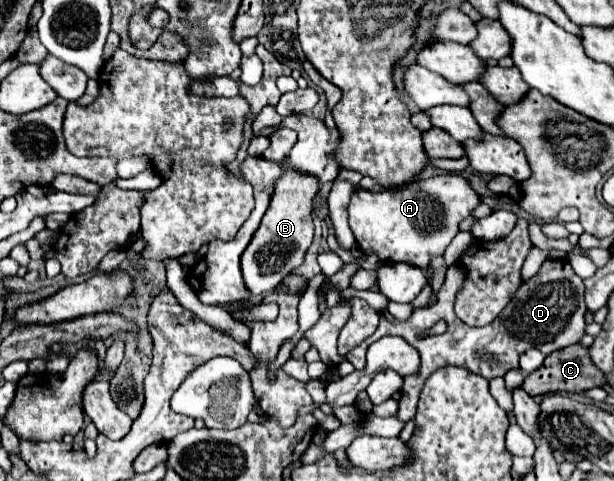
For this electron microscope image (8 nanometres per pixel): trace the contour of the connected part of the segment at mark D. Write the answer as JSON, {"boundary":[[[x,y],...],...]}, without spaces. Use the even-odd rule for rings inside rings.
{"boundary":[[[568,259],[544,261],[538,275],[524,281],[520,285],[520,289],[516,291],[514,299],[502,309],[498,319],[494,319],[486,327],[470,327],[454,313],[455,296],[463,283],[463,278],[456,269],[461,268],[454,264],[446,271],[444,283],[440,293],[438,293],[438,303],[434,307],[415,308],[408,321],[398,321],[388,311],[382,311],[380,313],[380,325],[378,325],[376,333],[370,335],[366,341],[362,341],[358,347],[354,347],[346,355],[348,361],[356,369],[362,369],[366,363],[366,349],[384,335],[400,335],[412,347],[418,349],[418,353],[422,357],[422,365],[420,365],[418,375],[404,379],[402,399],[400,399],[400,409],[398,409],[400,421],[410,421],[414,417],[418,395],[422,391],[422,381],[426,381],[432,375],[432,371],[438,371],[446,365],[462,365],[462,367],[474,371],[486,379],[492,379],[492,377],[504,375],[508,369],[516,369],[520,355],[532,347],[536,347],[544,355],[548,355],[554,349],[562,349],[562,347],[568,347],[570,343],[578,343],[586,333],[586,319],[584,319],[584,315],[586,315],[586,303],[584,303],[586,287],[584,287],[582,277],[578,277],[574,273],[574,269],[570,267]],[[439,320],[444,320],[447,323],[446,333],[426,335],[426,329],[432,329]],[[482,353],[496,355],[500,361],[500,367],[490,367],[488,363],[478,359],[478,355],[482,355]]]}

